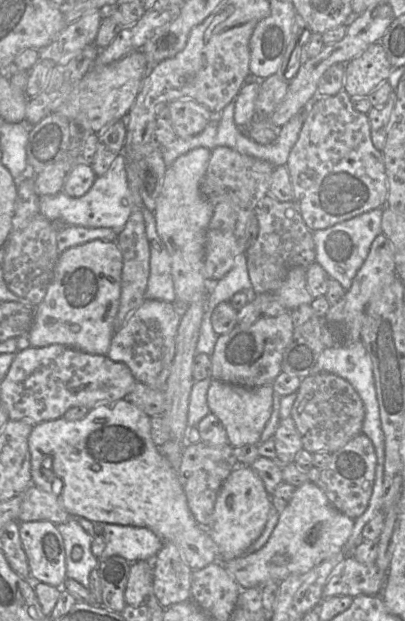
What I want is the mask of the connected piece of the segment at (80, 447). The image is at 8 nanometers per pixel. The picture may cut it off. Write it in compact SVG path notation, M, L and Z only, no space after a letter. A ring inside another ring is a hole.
M124 398L111 404L97 405L80 420L58 418L35 424L28 438L31 481L53 494L54 478L60 478L63 488L59 497L65 510L73 517L148 528L164 542L174 544L192 570L199 570L218 561L217 549L209 531L197 523L189 509L179 472L157 450L151 437L150 418Z

